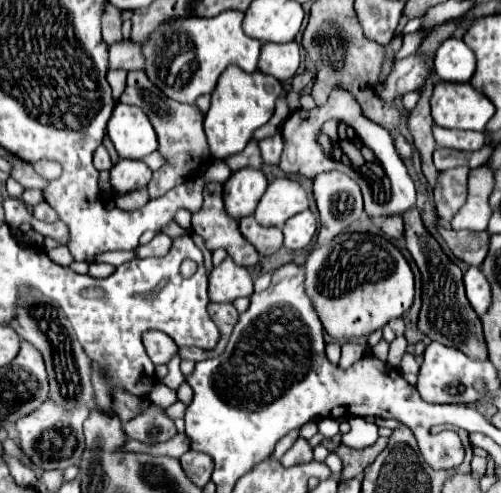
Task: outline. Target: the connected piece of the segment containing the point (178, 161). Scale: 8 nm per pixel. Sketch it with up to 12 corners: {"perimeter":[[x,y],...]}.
{"perimeter":[[129,71],[121,103],[149,117],[165,165],[149,197],[189,175],[189,163],[211,159],[195,105],[171,101],[143,71]]}

